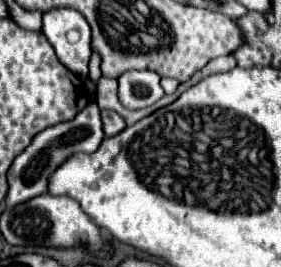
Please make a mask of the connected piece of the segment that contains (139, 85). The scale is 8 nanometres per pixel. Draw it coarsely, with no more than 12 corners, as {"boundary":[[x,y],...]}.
{"boundary":[[129,71],[118,78],[119,101],[143,109],[163,97],[159,75]]}

